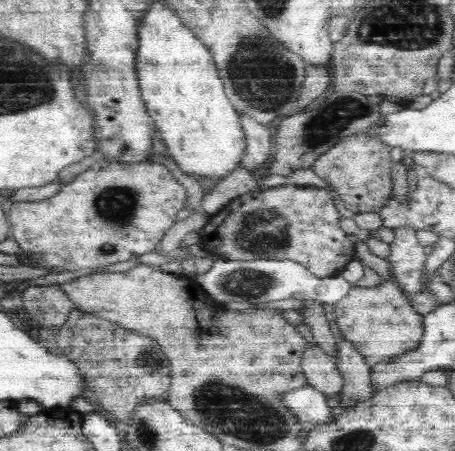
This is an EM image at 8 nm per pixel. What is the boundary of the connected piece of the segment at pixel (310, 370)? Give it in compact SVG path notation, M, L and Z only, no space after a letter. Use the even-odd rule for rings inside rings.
M318 345L305 350L302 369L309 385L326 396L338 396L344 386L344 377L338 371L335 360Z

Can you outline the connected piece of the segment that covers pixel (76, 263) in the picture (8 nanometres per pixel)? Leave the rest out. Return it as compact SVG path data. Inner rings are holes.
M101 158L80 172L70 184L62 184L56 194L44 200L13 203L6 218L10 223L10 236L17 240L24 251L43 254L46 265L68 271L98 269L134 259L136 254L154 251L167 230L177 221L175 216L183 209L184 200L184 187L164 165L150 161L122 164Z

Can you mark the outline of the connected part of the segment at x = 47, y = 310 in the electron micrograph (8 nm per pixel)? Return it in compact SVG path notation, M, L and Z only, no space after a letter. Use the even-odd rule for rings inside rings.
M63 284L29 286L20 309L23 317L40 326L61 326L76 303L63 290Z

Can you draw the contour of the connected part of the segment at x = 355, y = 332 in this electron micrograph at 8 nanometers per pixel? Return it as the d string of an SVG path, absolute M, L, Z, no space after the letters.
M382 280L376 286L350 286L350 290L334 304L336 324L345 341L353 343L372 368L396 362L420 346L425 316L412 307L411 298L398 282Z

